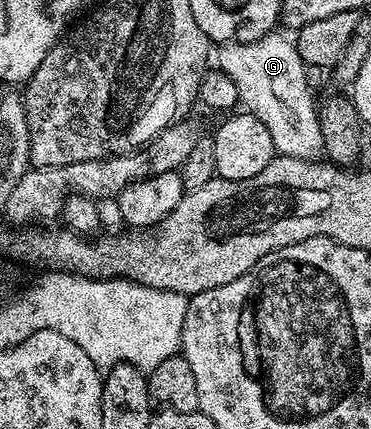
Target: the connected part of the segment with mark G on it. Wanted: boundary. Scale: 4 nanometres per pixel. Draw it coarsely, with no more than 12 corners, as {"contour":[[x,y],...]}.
{"contour":[[269,34],[228,42],[219,71],[281,156],[324,151],[309,69]]}

